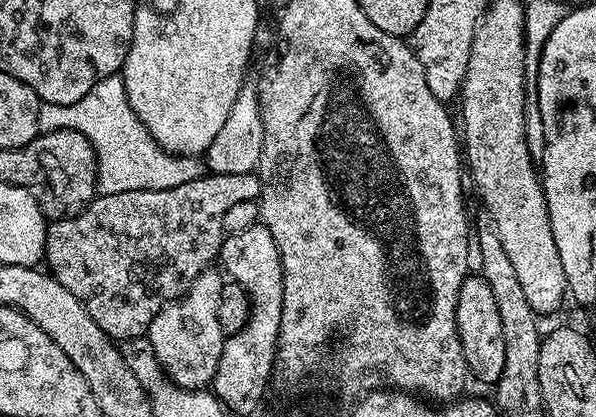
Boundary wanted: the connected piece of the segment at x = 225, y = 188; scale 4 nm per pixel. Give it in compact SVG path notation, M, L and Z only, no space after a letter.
M257 172L210 173L180 187L164 191L120 191L116 195L98 195L74 217L52 221L46 227L45 268L96 319L99 327L115 342L131 341L149 330L150 320L167 301L180 299L192 287L196 275L219 260L224 234L224 211L238 203L238 197L261 198L262 182Z

